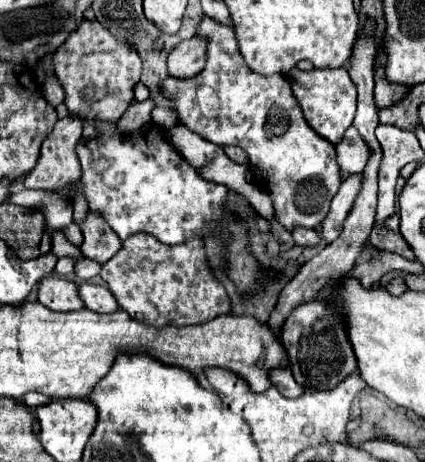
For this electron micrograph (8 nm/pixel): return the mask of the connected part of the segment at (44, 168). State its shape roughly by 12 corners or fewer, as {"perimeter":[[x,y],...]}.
{"perimeter":[[59,119],[43,141],[29,189],[61,189],[81,177],[81,119]]}

